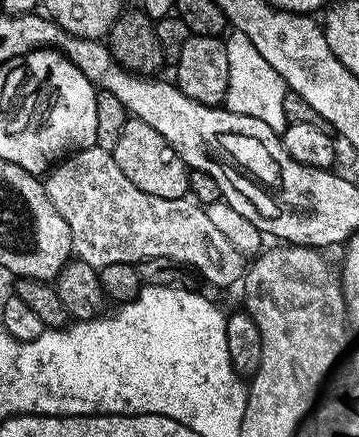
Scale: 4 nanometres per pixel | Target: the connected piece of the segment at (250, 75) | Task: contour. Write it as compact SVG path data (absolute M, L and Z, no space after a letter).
M234 32L231 35L225 39L228 52L225 109L244 116L256 116L256 120L264 120L264 124L273 130L285 130L288 125L284 116L284 96L288 92L285 80L278 75L276 68L272 68L272 64L268 64L268 60L264 60L264 56L260 56L260 52L256 52L256 44L252 44L246 34Z

